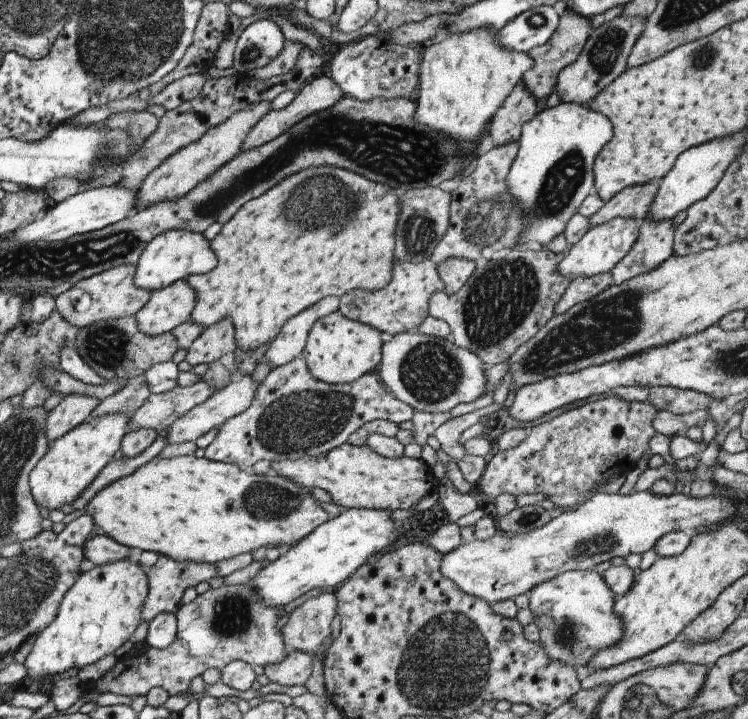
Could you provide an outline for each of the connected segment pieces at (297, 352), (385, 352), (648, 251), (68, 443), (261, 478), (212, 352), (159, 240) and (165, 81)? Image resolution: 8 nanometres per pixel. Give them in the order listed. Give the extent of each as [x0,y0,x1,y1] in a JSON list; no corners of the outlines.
[[260,297,341,367],[376,331,488,412],[610,216,675,285],[29,413,131,511],[85,457,330,563],[187,317,237,366],[134,230,218,292],[138,1,230,100]]

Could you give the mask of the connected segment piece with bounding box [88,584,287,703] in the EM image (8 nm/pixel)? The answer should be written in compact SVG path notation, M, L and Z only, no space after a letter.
M222 585L209 589L174 612L177 637L163 649L146 646L141 652L133 651L117 659L115 665L88 689L98 693L112 692L131 696L139 703L151 688L160 687L169 696L182 694L190 688L190 681L205 670L222 670L234 659L250 666L279 663L286 656L284 641L276 624L279 609L267 607L249 585Z

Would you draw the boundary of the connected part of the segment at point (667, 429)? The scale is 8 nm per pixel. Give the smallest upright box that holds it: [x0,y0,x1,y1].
[653,409,710,439]

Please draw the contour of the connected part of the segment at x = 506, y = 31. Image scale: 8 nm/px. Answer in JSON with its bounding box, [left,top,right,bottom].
[495,5,560,53]

